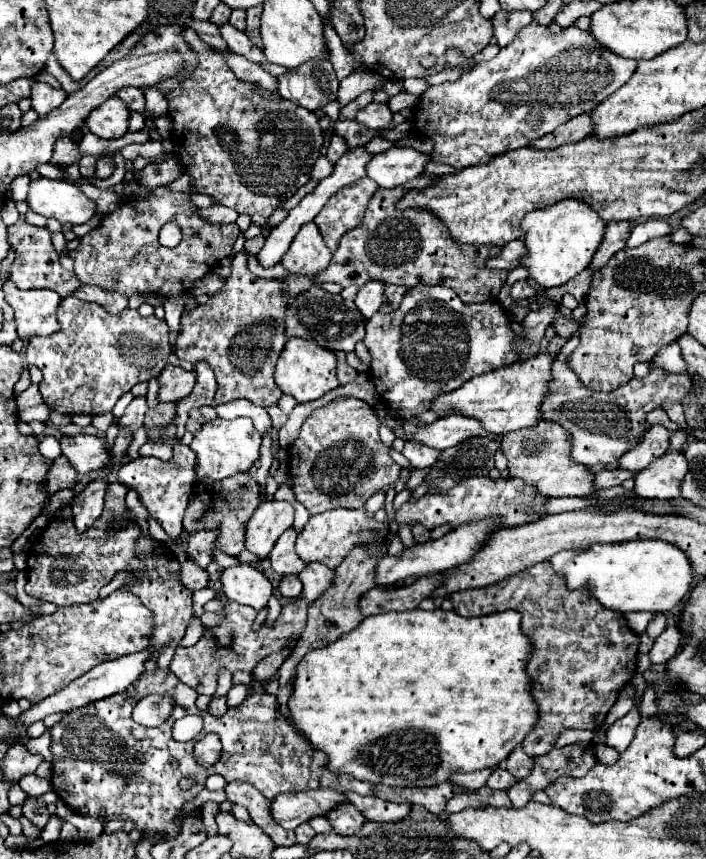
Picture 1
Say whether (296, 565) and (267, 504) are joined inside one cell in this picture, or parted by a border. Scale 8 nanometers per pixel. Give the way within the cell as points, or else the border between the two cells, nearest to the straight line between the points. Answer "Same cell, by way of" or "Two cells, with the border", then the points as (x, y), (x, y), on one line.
Two cells, with the border (267, 560), (270, 551), (274, 548), (276, 541), (282, 536), (282, 533), (293, 526)

